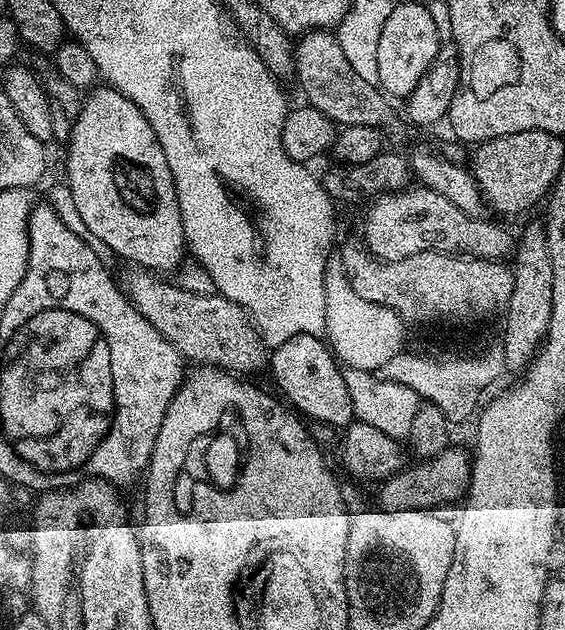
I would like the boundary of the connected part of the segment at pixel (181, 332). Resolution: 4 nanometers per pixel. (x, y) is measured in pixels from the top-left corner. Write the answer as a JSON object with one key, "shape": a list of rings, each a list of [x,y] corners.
{"shape":[[[130,268],[119,277],[121,291],[181,356],[194,364],[223,368],[238,376],[251,376],[268,364],[268,348],[247,312],[216,292],[195,293],[160,281],[151,271]]]}

